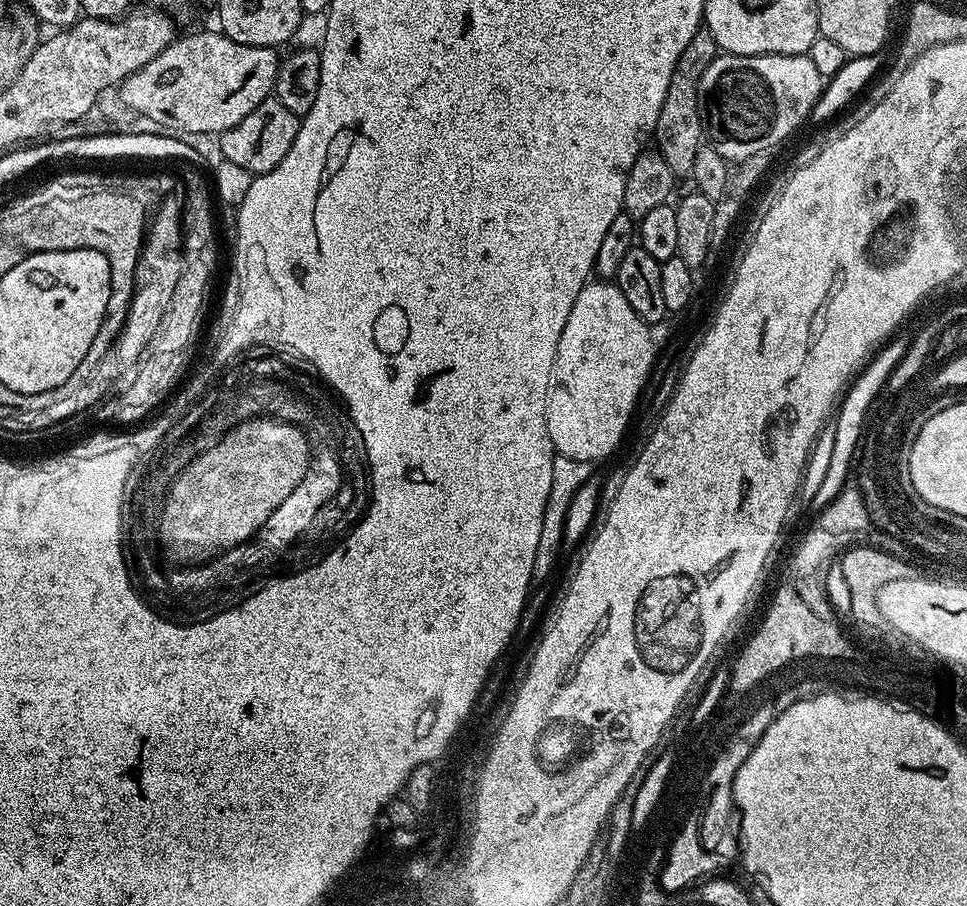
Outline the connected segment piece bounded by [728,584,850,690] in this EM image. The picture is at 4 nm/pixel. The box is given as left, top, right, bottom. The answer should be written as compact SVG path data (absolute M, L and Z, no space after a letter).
M793 585L780 587L772 598L772 602L756 632L747 640L730 670L729 681L736 690L744 690L754 684L756 678L770 672L774 666L780 666L792 656L802 654L839 655L849 651L850 644L844 638L835 621L819 619L810 610L810 606L802 601Z

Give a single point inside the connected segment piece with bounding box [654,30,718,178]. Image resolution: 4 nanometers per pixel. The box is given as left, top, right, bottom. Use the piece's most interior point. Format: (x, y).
(680, 132)

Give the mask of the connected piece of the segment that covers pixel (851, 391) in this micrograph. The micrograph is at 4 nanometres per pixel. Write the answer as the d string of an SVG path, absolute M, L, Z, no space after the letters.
M903 332L893 335L874 355L873 358L864 366L863 370L855 377L851 386L847 389L847 392L841 399L835 420L835 440L832 446L832 452L830 454L830 462L828 464L828 470L826 470L826 476L822 480L822 485L814 498L810 502L810 506L813 509L821 510L827 507L828 504L835 500L840 493L841 480L845 476L845 468L847 462L851 456L851 450L853 444L856 443L856 435L859 431L862 418L868 415L868 410L885 385L893 369L898 365L899 360L905 356L911 342L911 335Z

